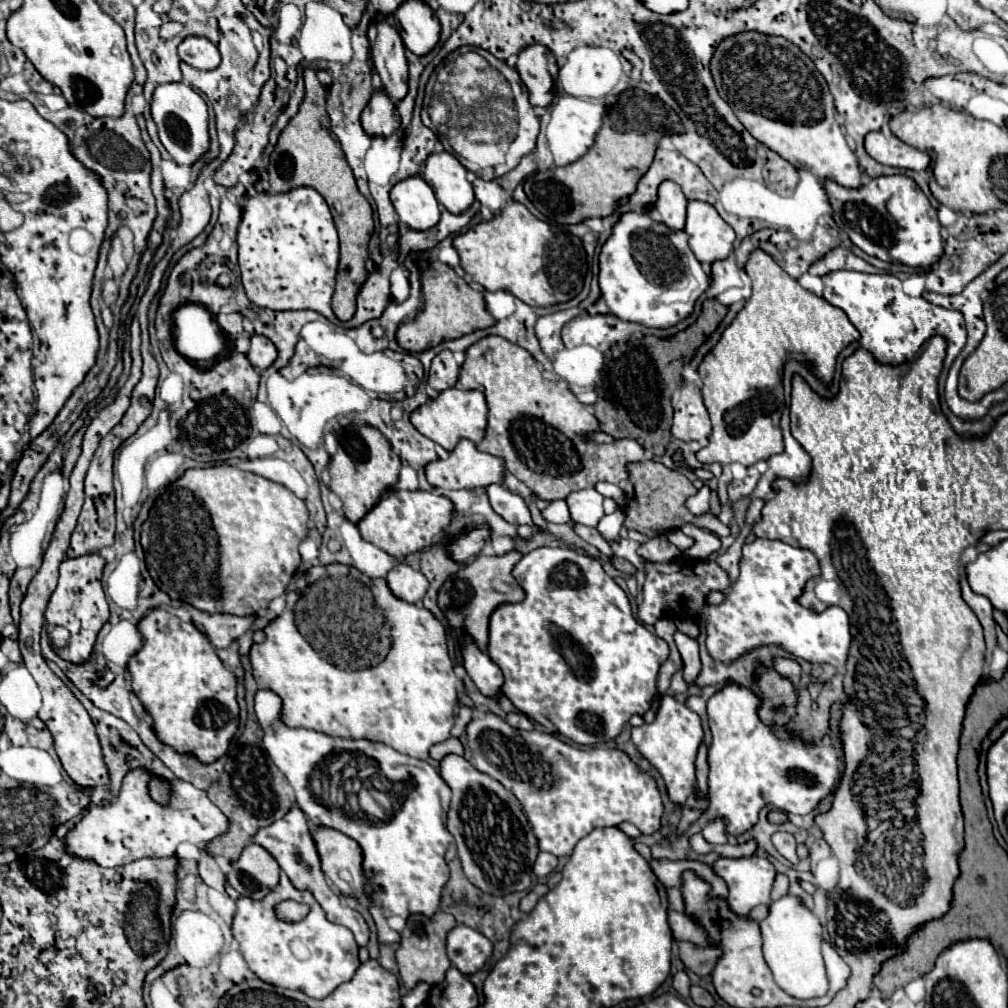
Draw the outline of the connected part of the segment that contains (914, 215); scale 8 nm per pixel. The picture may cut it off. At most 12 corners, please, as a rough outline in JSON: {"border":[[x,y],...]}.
{"border":[[907,176],[825,182],[865,254],[933,268],[941,222]]}

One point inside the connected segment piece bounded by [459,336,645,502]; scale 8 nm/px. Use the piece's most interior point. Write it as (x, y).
(538, 426)

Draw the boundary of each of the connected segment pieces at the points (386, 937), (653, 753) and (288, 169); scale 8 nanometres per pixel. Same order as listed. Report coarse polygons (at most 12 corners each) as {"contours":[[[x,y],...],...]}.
{"contours":[[[369,900],[369,912],[377,924],[381,944],[400,941],[400,934],[387,926],[375,900]],[[665,694],[631,740],[683,806],[695,786],[701,718]],[[311,68],[297,116],[267,170],[275,194],[299,186],[329,204],[341,240],[333,312],[355,314],[373,210],[325,112]]]}

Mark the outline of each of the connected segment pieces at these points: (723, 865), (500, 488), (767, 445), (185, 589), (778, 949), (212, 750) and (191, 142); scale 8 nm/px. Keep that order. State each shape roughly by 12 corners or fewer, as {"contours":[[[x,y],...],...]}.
{"contours":[[[719,858],[735,914],[769,904],[777,876],[769,859]],[[503,484],[487,488],[493,510],[507,522],[531,522],[527,504]],[[767,252],[699,366],[699,462],[783,452],[785,362],[829,388],[859,340]],[[233,466],[153,504],[153,582],[203,612],[285,594],[305,502]],[[799,896],[771,902],[763,956],[779,988],[821,998],[821,922]],[[139,622],[133,694],[163,744],[221,758],[237,680],[191,622]],[[183,82],[157,86],[151,114],[179,166],[209,150],[207,104]]]}

